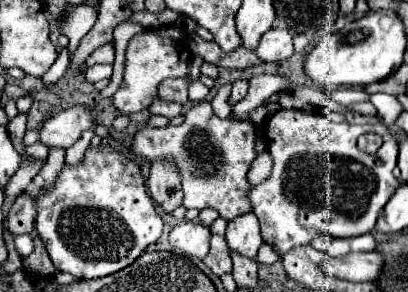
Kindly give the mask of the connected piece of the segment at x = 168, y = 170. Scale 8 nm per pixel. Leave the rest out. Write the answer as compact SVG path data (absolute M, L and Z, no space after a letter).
M167 159L153 161L147 187L149 187L149 195L153 197L153 201L167 213L177 209L183 201L181 173L173 161L167 161Z

